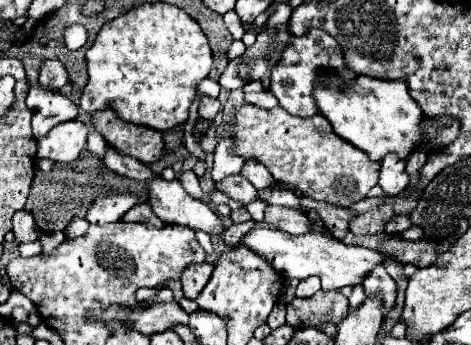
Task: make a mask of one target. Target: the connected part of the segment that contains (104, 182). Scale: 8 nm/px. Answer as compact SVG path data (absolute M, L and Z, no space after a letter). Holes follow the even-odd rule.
M82 153L74 163L70 165L62 165L62 163L54 163L52 171L42 173L38 171L34 181L32 181L32 189L28 195L28 201L24 205L24 209L32 211L36 225L40 231L50 233L50 231L64 231L68 225L68 219L72 217L86 217L86 211L90 209L90 205L94 203L96 197L102 195L116 195L116 193L126 193L126 195L134 195L140 201L146 199L146 187L142 181L118 175L114 171L110 171L100 157L92 155L92 153ZM62 205L60 213L56 213L54 219L50 219L50 207Z

